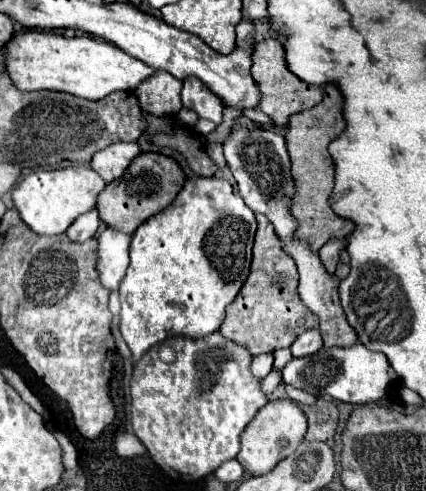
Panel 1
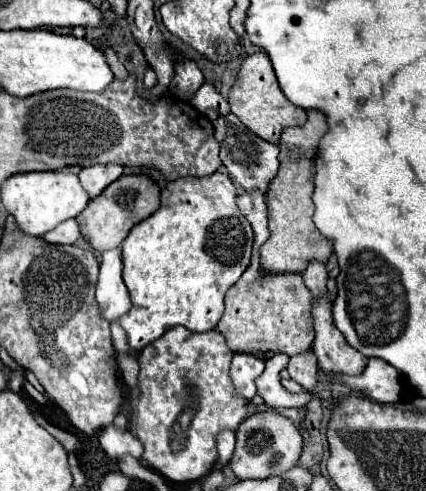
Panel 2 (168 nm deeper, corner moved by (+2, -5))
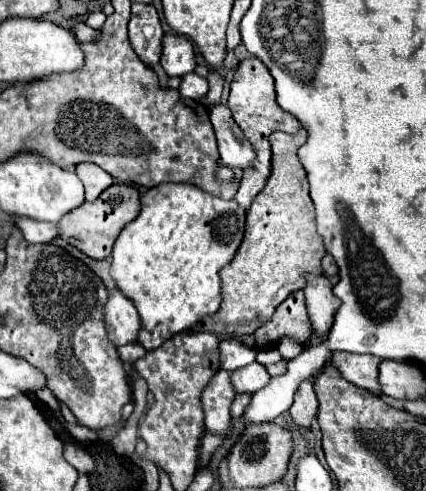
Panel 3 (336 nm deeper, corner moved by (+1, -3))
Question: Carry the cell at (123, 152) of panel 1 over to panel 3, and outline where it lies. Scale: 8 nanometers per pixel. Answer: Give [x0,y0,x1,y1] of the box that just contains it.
[75,163,113,201]

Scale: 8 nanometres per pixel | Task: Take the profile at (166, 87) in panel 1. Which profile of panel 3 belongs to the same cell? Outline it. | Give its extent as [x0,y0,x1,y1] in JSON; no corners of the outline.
[129,3,163,65]

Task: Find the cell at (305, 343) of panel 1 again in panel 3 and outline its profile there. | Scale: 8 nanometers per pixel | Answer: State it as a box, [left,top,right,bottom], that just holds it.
[289,379,319,429]

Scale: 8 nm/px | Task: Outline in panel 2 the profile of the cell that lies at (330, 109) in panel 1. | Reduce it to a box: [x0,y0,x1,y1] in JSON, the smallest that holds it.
[260,111,334,273]

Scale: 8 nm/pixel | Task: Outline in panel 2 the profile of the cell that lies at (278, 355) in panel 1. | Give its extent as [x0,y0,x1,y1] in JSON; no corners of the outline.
[258,355,312,407]

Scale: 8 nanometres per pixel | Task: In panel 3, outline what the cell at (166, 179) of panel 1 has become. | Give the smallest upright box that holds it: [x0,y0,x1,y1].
[59,183,139,261]

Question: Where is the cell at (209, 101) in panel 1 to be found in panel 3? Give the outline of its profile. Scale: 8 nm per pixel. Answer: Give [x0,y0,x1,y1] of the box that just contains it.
[161,33,195,77]

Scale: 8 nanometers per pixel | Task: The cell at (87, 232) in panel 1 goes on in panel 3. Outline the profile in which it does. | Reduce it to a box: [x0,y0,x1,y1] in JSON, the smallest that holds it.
[11,215,57,243]

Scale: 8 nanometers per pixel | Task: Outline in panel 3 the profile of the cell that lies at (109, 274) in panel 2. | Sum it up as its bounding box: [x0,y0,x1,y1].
[105,289,141,347]

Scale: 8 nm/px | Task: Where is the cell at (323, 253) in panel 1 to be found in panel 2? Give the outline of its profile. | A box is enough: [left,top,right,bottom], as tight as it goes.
[302,263,328,295]

